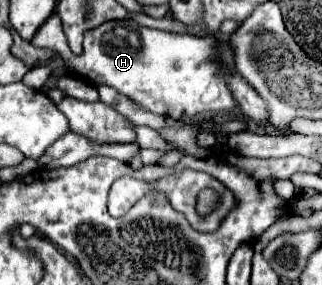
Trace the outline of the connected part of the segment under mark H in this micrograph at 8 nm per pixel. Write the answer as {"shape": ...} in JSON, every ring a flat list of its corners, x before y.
{"shape":[[49,17,45,21,45,25,33,35,31,43,35,47,55,49,63,59,67,59,71,63,73,73,77,77,81,77,83,81,109,85,109,87,117,89,119,93,123,93,123,95,131,97,133,101,137,101,143,109,149,109,157,115,169,115,173,119,185,119,185,121,203,121,209,115,217,115,219,111,221,113,233,111,237,107,235,99,231,97,231,89,227,85,227,81,235,73,233,51,231,51,229,41,223,41,219,37,199,37,187,35,187,33,155,31,155,29,141,27,135,21,121,19,121,21,107,21,101,27,87,31,85,41,83,41,83,55,77,57,77,55,71,53,71,49,67,45,63,29,59,27,59,19]]}

